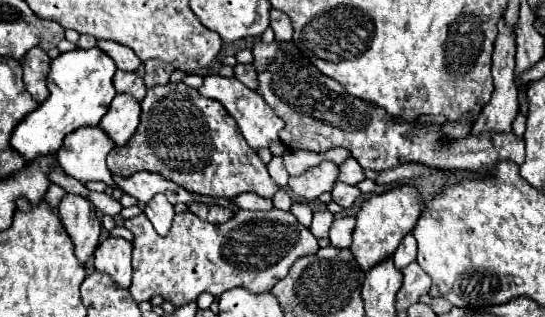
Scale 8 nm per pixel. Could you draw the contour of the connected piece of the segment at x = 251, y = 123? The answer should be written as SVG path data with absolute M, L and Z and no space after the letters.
M209 75L209 77L205 77L205 83L199 87L199 93L203 97L211 97L211 99L217 99L219 103L223 103L223 107L229 111L229 115L235 117L245 141L253 147L253 151L271 147L271 143L281 143L279 131L285 127L285 123L275 115L275 111L271 111L271 107L265 103L265 99L257 91L247 89L235 77L227 79L221 75Z

